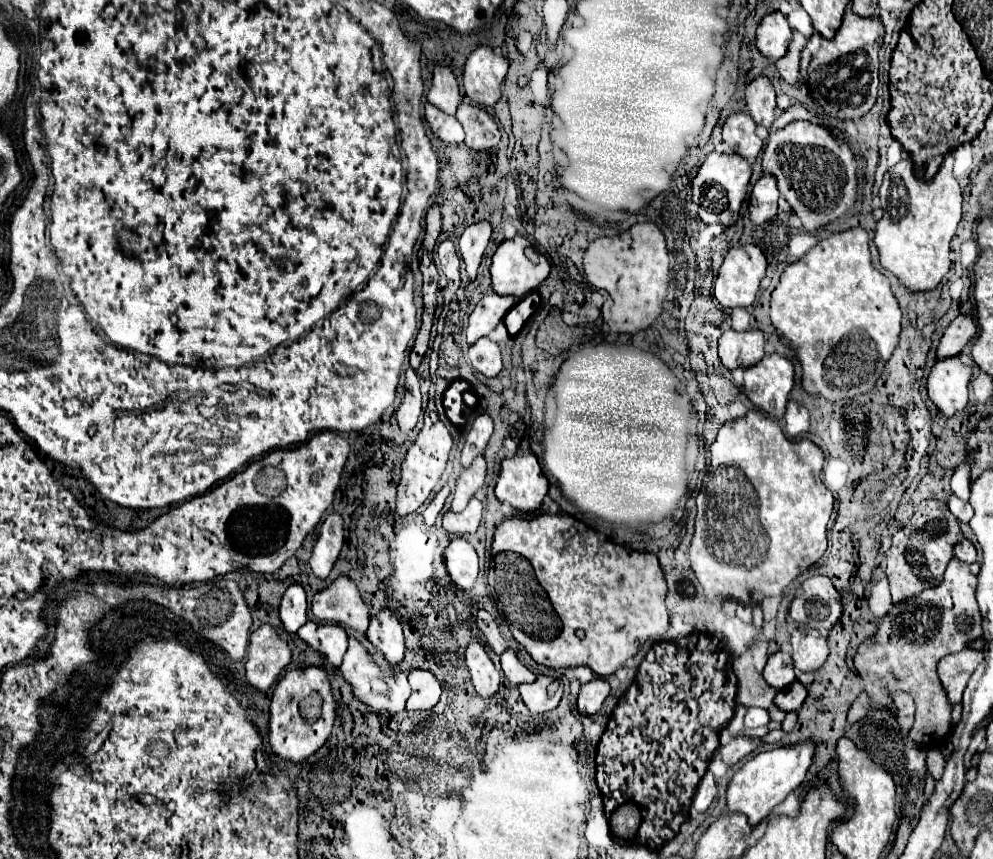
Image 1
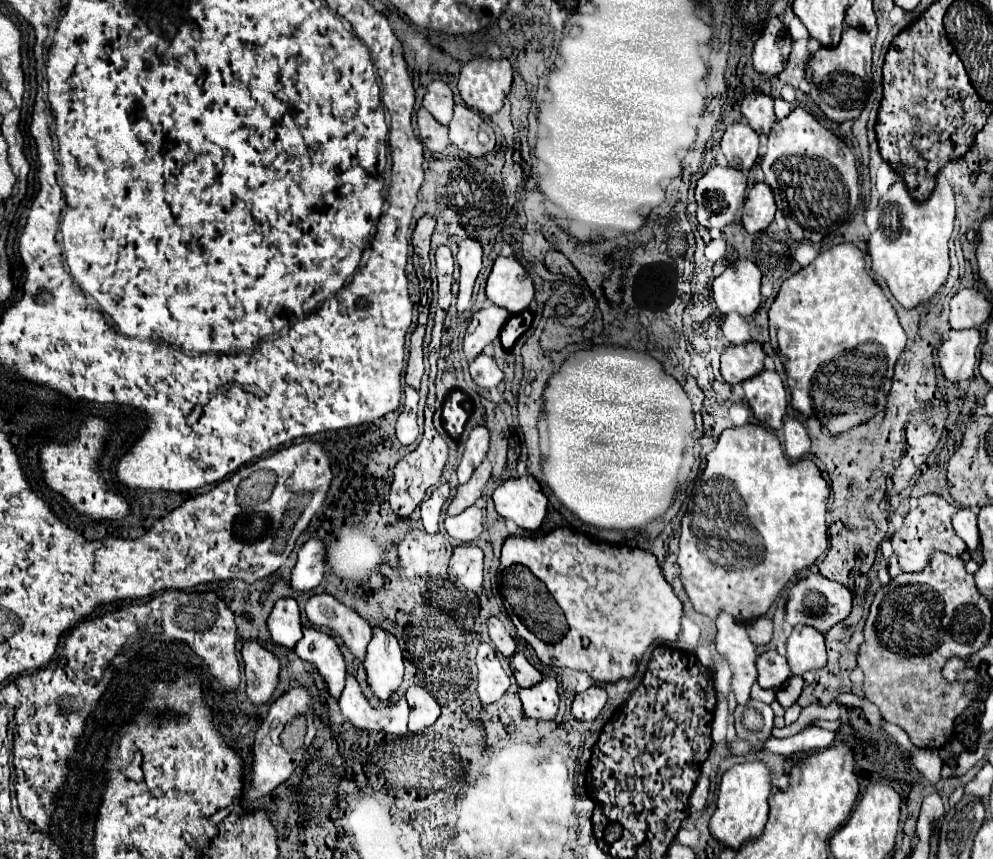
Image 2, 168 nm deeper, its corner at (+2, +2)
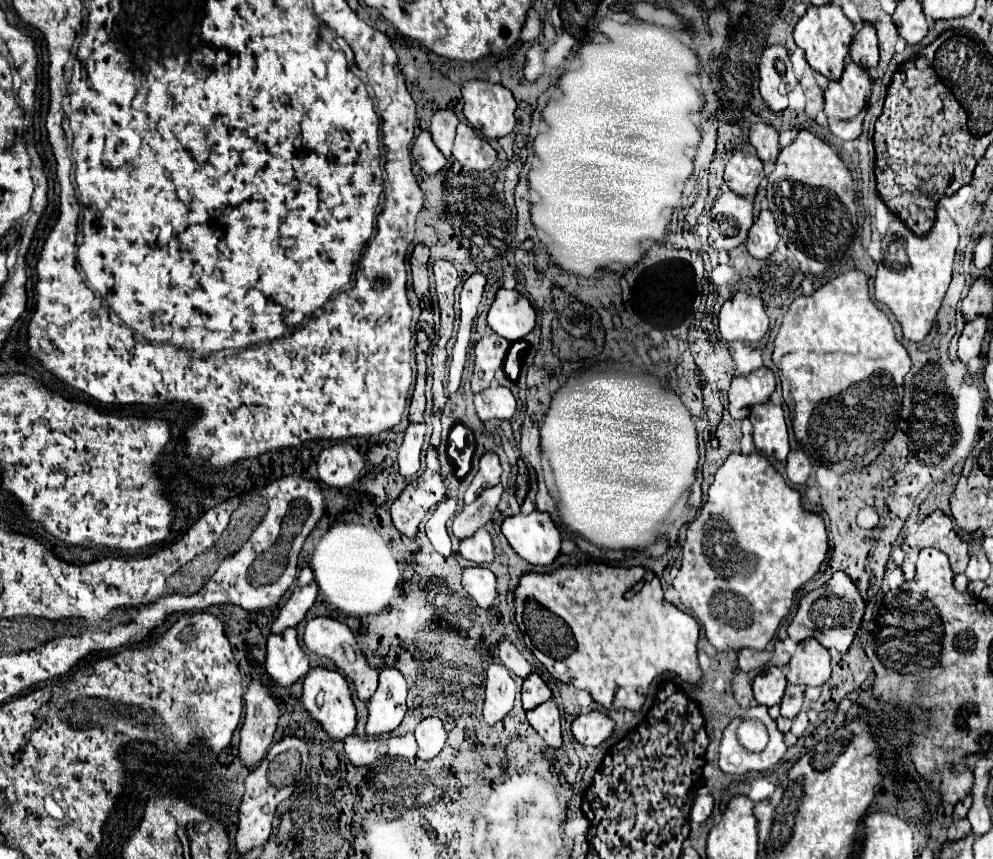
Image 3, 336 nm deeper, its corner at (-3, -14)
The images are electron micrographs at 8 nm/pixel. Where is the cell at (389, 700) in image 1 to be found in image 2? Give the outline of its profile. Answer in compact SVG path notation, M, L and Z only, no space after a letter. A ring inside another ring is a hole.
M348 676L346 688L338 700L342 716L356 728L366 732L386 732L386 734L398 734L404 736L408 732L408 704L402 698L394 706L378 706L374 708L360 690L360 684L354 676Z

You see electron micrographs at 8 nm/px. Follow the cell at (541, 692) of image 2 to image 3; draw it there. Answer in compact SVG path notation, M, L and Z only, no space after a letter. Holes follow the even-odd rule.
M547 700L545 704L529 710L527 720L551 748L561 748L561 712L555 700Z

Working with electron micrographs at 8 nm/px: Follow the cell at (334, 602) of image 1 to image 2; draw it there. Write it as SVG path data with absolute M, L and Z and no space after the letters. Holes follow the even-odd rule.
M316 594L308 598L304 610L312 626L328 628L340 636L356 660L362 662L366 658L366 646L372 638L368 620L358 616L352 608L346 608L330 594Z

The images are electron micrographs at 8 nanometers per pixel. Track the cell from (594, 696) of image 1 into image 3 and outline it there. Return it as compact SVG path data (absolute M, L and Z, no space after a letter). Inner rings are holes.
M591 710L575 718L571 732L583 746L599 746L613 732L613 720L599 710Z

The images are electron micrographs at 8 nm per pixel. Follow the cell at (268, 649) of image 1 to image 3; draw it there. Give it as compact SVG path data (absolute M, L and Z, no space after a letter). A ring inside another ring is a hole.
M251 680L245 694L245 724L241 728L239 758L249 768L261 762L273 742L281 712L267 686Z

